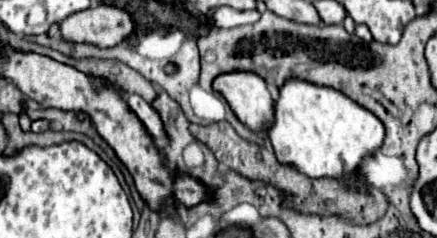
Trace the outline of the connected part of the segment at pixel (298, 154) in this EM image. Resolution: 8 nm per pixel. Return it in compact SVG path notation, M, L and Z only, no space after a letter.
M288 79L278 89L278 99L274 101L274 121L266 129L266 135L280 163L290 163L308 177L342 177L344 173L354 173L362 157L380 149L384 141L384 125L368 109L356 105L356 101L344 97L344 93L336 89L312 85L300 79Z

